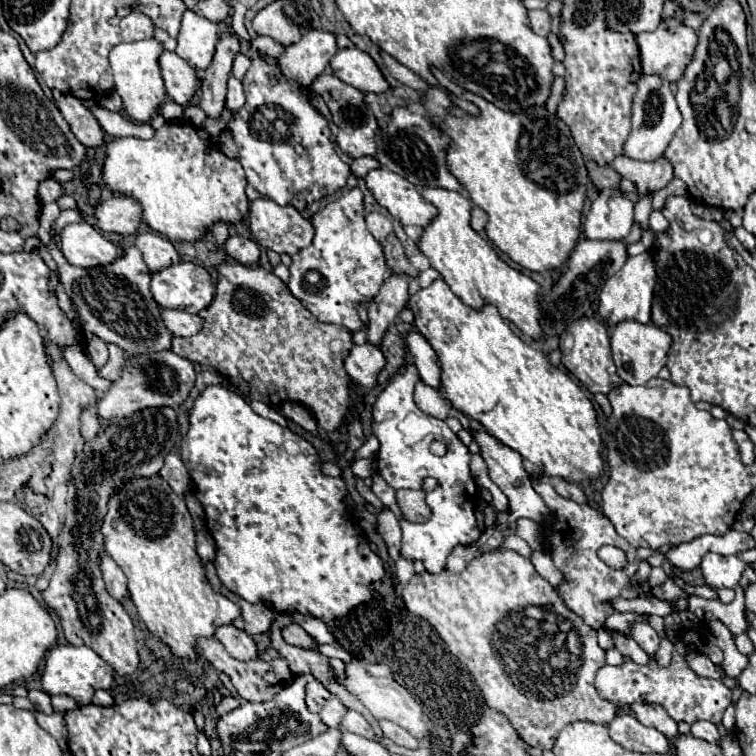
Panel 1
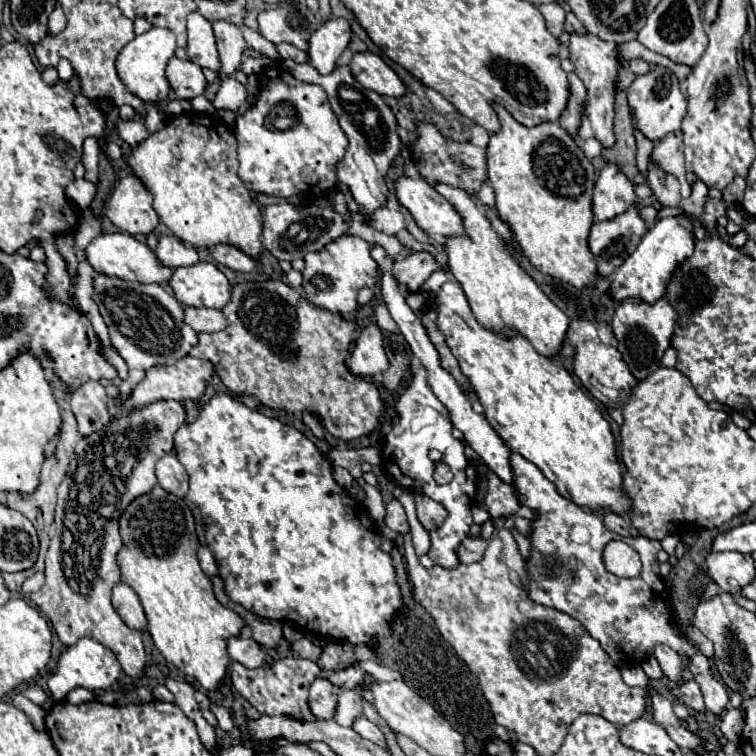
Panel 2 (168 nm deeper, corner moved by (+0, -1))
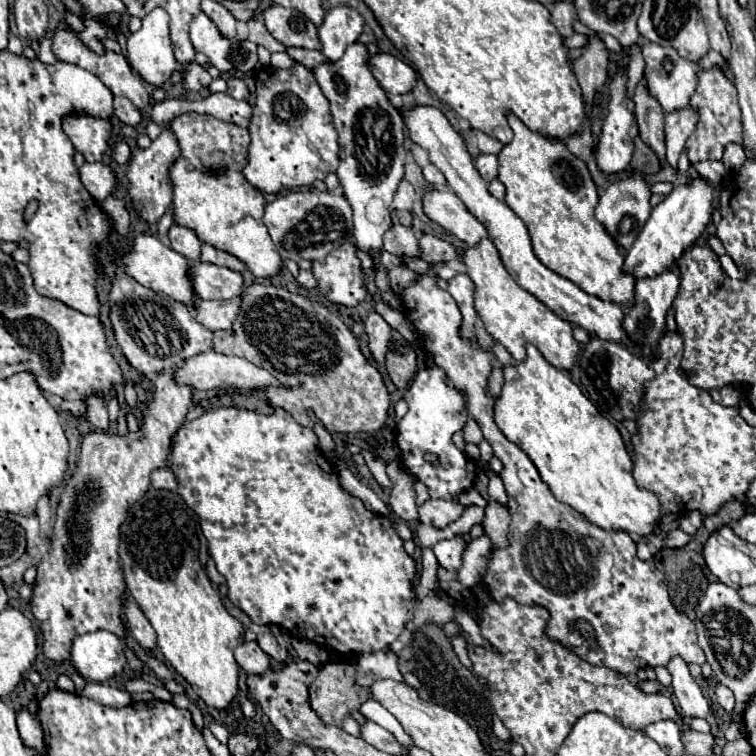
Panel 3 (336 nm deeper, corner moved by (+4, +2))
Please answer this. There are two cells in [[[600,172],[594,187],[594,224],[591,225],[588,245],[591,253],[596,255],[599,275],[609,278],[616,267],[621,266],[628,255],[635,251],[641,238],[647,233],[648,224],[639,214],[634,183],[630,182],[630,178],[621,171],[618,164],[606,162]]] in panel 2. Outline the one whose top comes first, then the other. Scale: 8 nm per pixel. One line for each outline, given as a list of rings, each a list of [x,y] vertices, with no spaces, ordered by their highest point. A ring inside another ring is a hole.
[[[606,162],[596,179],[593,194],[594,221],[615,218],[637,203],[634,183],[630,182],[618,164]]]
[[[637,203],[615,218],[594,221],[591,225],[588,245],[596,255],[598,273],[609,278],[616,267],[621,266],[628,255],[635,251],[641,238],[647,233],[648,224],[639,214]]]

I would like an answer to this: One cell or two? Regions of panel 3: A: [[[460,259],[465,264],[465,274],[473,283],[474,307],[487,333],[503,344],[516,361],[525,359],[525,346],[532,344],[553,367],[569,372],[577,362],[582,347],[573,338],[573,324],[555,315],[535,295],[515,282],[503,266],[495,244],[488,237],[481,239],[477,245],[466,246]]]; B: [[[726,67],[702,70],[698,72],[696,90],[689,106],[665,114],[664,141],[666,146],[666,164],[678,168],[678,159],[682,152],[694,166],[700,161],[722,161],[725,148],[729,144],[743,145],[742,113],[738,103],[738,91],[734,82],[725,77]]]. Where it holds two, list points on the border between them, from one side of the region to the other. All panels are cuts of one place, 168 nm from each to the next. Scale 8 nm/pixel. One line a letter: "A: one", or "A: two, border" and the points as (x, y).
A: one
B: two, border (689, 106), (697, 113), (697, 121), (694, 130), (684, 142), (684, 151)

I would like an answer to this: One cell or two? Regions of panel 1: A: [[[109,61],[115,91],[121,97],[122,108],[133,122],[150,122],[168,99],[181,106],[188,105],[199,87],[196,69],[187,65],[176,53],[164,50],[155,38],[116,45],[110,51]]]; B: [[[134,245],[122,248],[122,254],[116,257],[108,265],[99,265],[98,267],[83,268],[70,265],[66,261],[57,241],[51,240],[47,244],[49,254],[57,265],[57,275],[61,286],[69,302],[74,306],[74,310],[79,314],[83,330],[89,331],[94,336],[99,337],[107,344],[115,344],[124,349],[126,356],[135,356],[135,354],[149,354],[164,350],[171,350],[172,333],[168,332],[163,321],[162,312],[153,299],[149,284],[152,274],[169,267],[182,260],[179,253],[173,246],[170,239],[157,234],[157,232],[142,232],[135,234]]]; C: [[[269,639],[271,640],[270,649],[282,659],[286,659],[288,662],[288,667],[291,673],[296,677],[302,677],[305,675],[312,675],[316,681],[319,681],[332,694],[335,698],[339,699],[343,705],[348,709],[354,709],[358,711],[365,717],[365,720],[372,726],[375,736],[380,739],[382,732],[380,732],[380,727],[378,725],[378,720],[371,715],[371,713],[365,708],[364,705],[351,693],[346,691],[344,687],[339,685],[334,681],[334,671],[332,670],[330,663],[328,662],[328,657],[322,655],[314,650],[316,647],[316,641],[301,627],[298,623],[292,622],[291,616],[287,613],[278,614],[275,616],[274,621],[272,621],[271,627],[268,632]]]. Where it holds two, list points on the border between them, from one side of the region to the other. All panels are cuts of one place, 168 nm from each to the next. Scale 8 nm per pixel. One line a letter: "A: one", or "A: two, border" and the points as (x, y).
A: two, border (164, 50), (158, 57), (157, 62), (163, 86), (169, 98)
B: two, border (134, 245), (140, 253), (143, 263), (152, 273)
C: two, border (291, 621), (281, 629), (282, 638), (290, 644), (313, 649)

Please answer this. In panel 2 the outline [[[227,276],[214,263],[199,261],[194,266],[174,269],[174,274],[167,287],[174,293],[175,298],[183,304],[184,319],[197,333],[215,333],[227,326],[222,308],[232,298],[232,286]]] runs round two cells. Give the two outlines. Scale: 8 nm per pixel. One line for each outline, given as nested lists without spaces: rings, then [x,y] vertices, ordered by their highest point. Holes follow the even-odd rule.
[[[199,261],[194,266],[175,268],[167,287],[183,307],[222,309],[232,298],[229,283],[214,263]]]
[[[186,306],[184,319],[197,333],[215,333],[227,326],[222,309]]]

